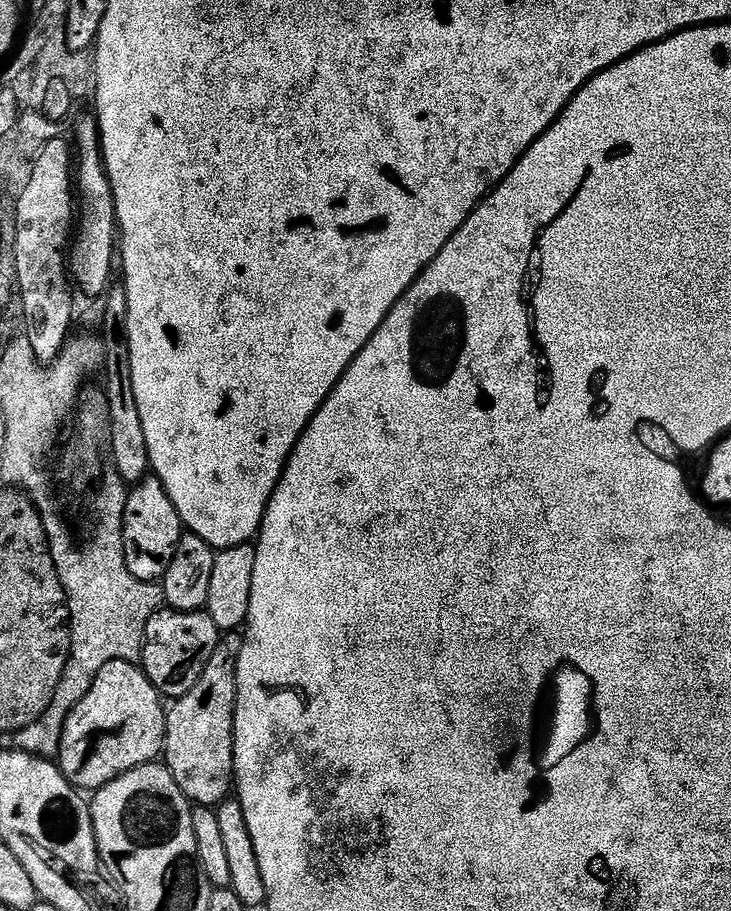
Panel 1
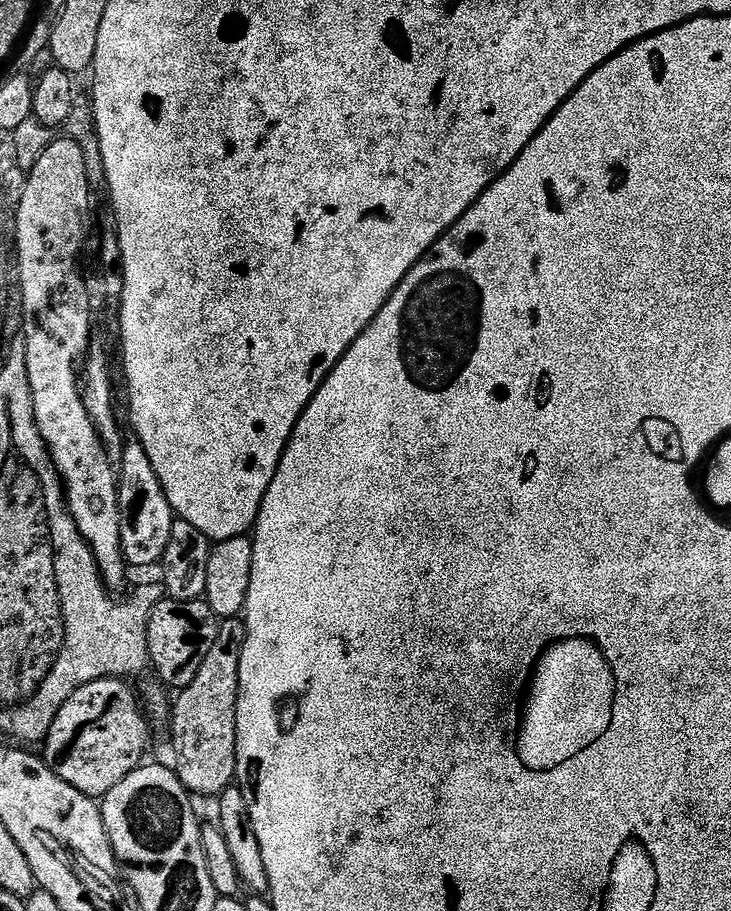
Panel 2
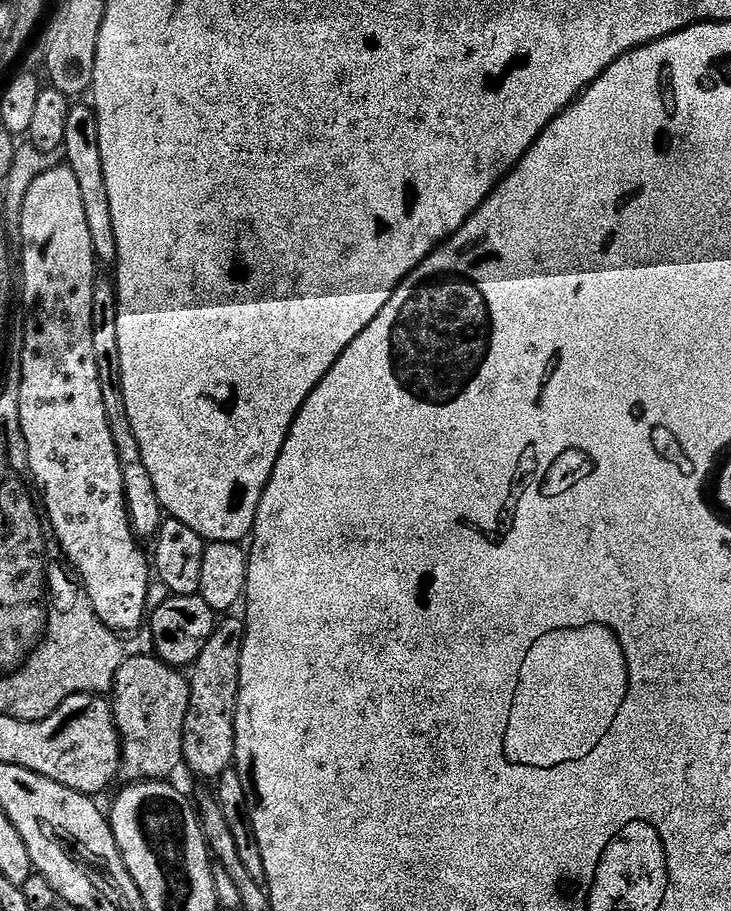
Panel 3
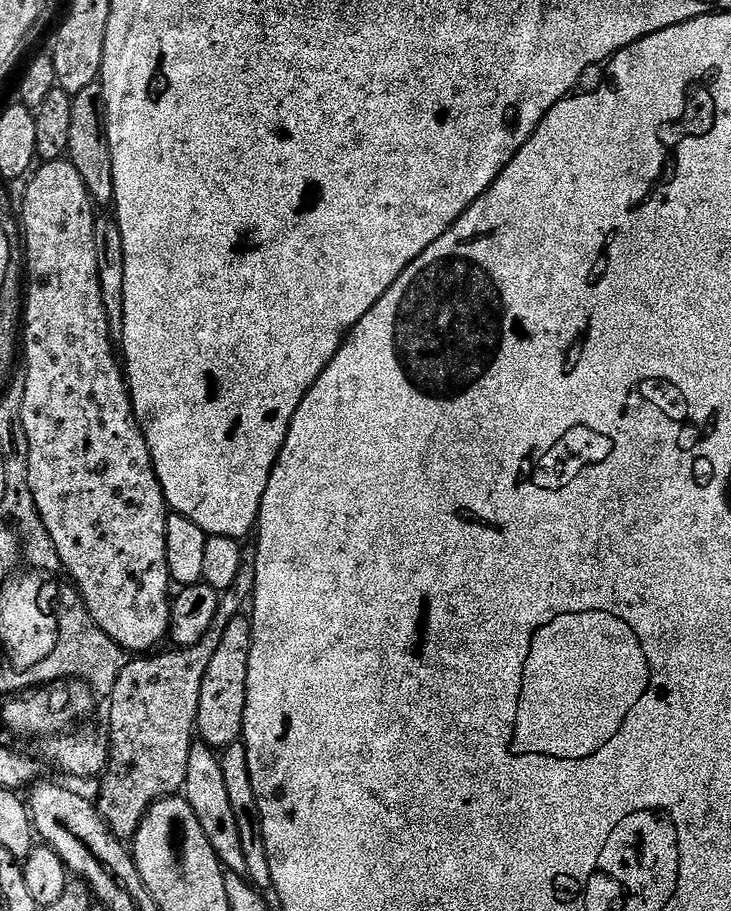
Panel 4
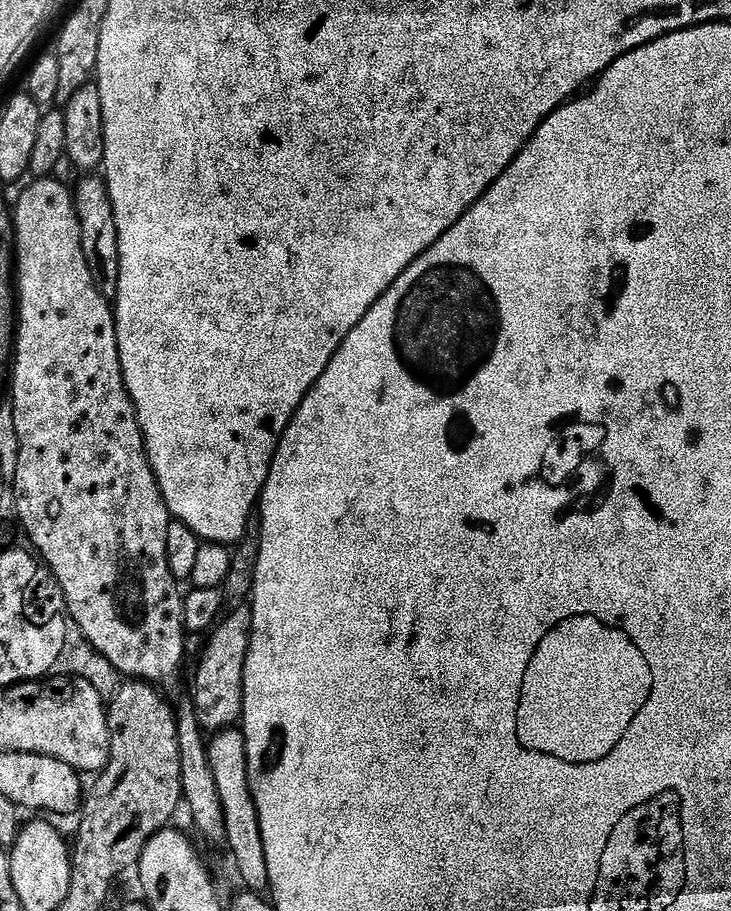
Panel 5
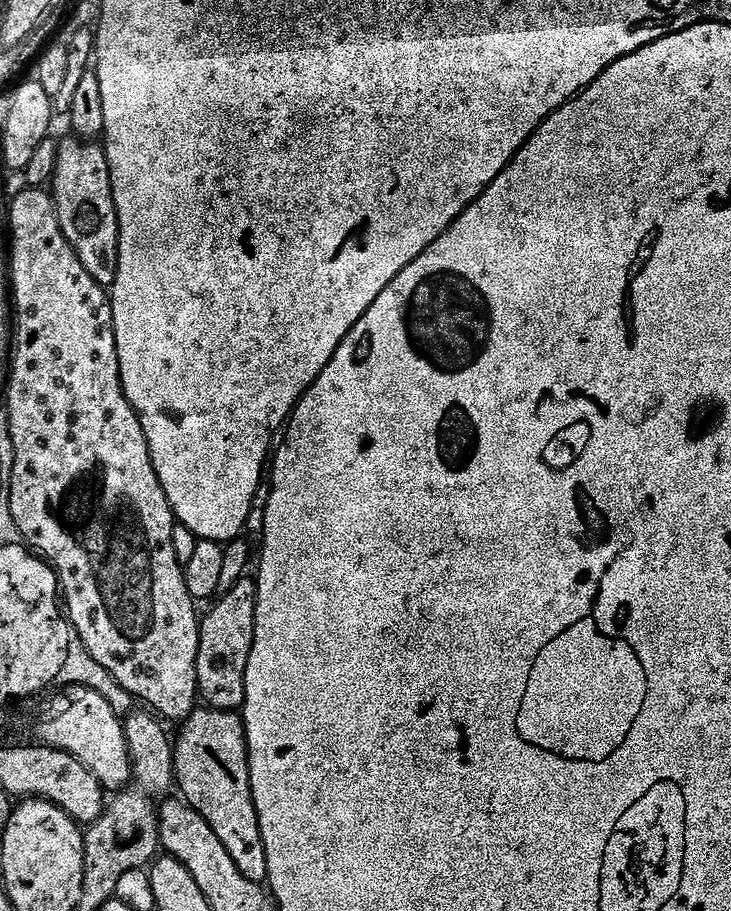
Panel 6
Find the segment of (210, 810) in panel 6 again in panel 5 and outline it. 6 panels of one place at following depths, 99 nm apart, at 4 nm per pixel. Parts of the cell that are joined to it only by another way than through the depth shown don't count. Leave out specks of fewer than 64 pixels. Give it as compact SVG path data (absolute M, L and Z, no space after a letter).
M235 727L225 728L208 740L208 757L210 770L214 770L214 782L218 782L218 794L222 798L222 806L226 814L226 848L232 851L236 859L236 868L244 872L253 868L260 878L267 877L266 846L262 846L262 830L256 803L248 785L248 755L243 731Z

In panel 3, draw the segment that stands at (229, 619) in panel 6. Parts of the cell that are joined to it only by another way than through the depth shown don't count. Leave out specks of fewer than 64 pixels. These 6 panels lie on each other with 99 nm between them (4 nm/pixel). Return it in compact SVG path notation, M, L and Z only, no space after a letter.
M224 618L206 642L190 672L192 693L184 727L184 764L196 776L215 781L236 758L236 703L245 621Z

